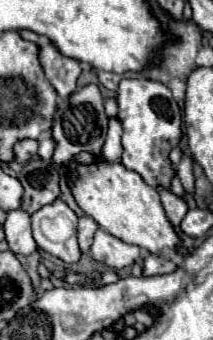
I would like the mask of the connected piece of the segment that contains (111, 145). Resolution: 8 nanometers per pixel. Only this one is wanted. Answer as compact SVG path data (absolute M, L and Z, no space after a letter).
M117 117L109 118L107 141L103 145L101 157L107 161L119 161L121 159L121 122Z

